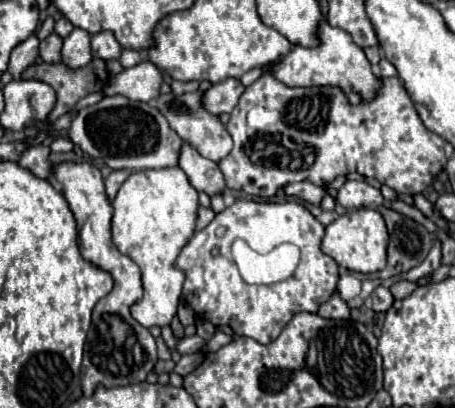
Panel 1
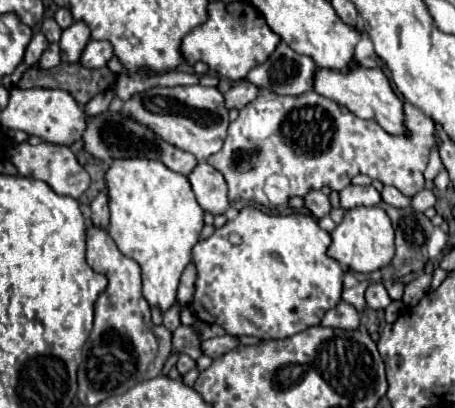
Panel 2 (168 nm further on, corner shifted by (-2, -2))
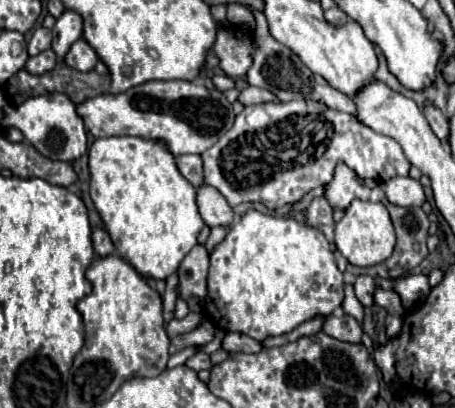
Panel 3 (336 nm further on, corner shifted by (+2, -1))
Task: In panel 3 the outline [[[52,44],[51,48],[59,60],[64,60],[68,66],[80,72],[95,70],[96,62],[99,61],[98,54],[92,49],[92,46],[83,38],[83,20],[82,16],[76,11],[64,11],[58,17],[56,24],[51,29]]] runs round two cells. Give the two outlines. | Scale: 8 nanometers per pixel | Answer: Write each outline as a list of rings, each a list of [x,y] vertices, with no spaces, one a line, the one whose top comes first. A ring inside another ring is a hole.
[[[64,11],[58,17],[56,24],[51,29],[52,44],[51,48],[59,60],[65,59],[72,44],[78,39],[83,38],[83,20],[82,16],[76,11]]]
[[[80,38],[72,44],[72,48],[70,48],[63,60],[68,66],[77,71],[88,72],[95,70],[96,62],[99,61],[99,58],[86,39]]]

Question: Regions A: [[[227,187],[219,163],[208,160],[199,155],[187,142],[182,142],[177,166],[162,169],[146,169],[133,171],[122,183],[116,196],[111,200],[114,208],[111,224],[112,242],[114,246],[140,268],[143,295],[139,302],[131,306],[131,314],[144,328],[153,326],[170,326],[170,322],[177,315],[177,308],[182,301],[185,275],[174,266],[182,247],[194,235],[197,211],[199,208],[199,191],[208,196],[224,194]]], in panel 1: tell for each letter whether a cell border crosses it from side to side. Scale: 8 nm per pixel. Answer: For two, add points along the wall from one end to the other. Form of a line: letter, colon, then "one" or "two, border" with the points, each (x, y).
A: two, border (177, 164), (189, 182), (198, 191)

